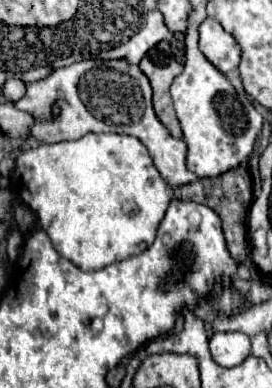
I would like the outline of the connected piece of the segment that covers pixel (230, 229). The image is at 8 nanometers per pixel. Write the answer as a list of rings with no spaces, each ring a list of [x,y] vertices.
[[[237,166],[235,170],[229,170],[217,178],[201,178],[193,184],[185,184],[175,188],[175,196],[181,200],[191,200],[191,202],[199,202],[209,206],[211,210],[215,210],[221,218],[221,226],[223,226],[223,234],[227,240],[227,248],[233,256],[233,260],[237,264],[243,264],[245,258],[249,256],[249,242],[247,242],[247,230],[245,230],[245,222],[247,222],[247,212],[253,200],[253,182],[251,176],[247,172],[245,166]]]

